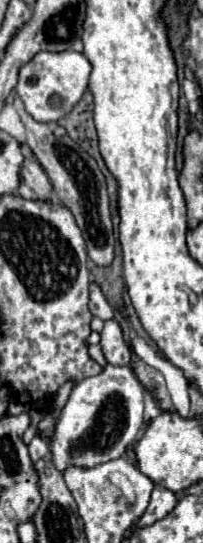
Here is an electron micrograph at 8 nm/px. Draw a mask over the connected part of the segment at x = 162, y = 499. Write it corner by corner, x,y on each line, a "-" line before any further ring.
155,489
151,493
151,503
149,503
145,515
139,521
139,527
147,527
147,525
151,525
151,523
155,523
155,521
159,521
163,517
167,517
173,511
175,503
177,503
177,495
173,491

